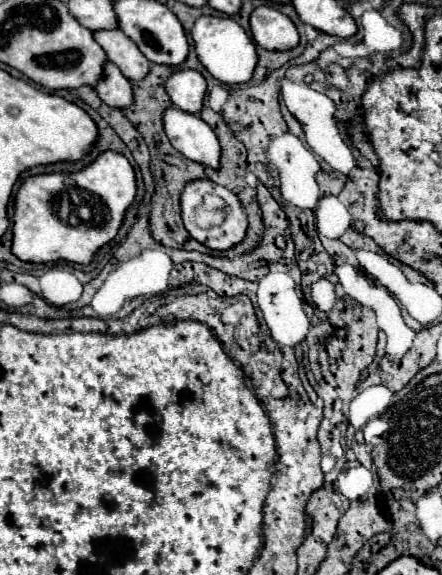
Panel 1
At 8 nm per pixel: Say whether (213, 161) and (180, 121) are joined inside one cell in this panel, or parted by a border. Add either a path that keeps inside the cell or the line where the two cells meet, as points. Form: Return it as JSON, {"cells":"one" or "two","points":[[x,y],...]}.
{"cells":"one","points":[[187,123]]}

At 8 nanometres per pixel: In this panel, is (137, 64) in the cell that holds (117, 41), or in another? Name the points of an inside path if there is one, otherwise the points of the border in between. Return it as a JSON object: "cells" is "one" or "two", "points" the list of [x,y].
{"cells":"one","points":[[126,53]]}

